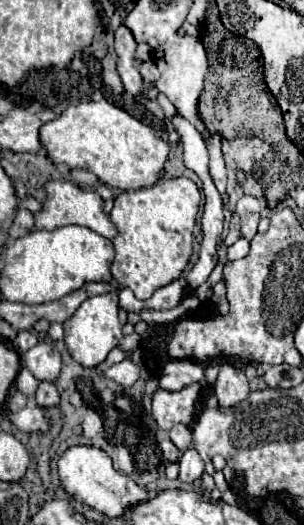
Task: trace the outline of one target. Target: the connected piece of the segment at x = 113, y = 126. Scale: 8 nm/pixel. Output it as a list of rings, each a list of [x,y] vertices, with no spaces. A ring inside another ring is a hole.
[[[107,100],[69,106],[59,118],[41,126],[39,138],[53,164],[67,164],[69,170],[89,170],[103,184],[121,190],[153,186],[159,180],[169,154],[169,144],[157,138],[153,128],[135,120],[131,114]]]

